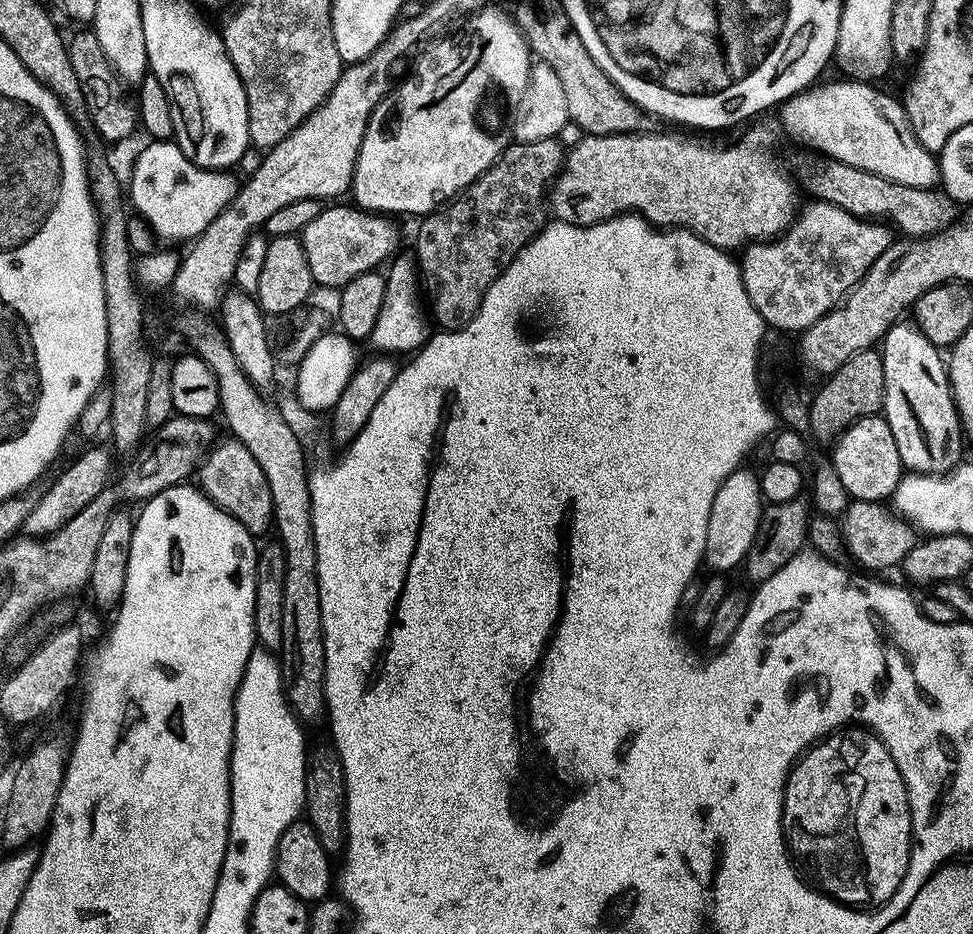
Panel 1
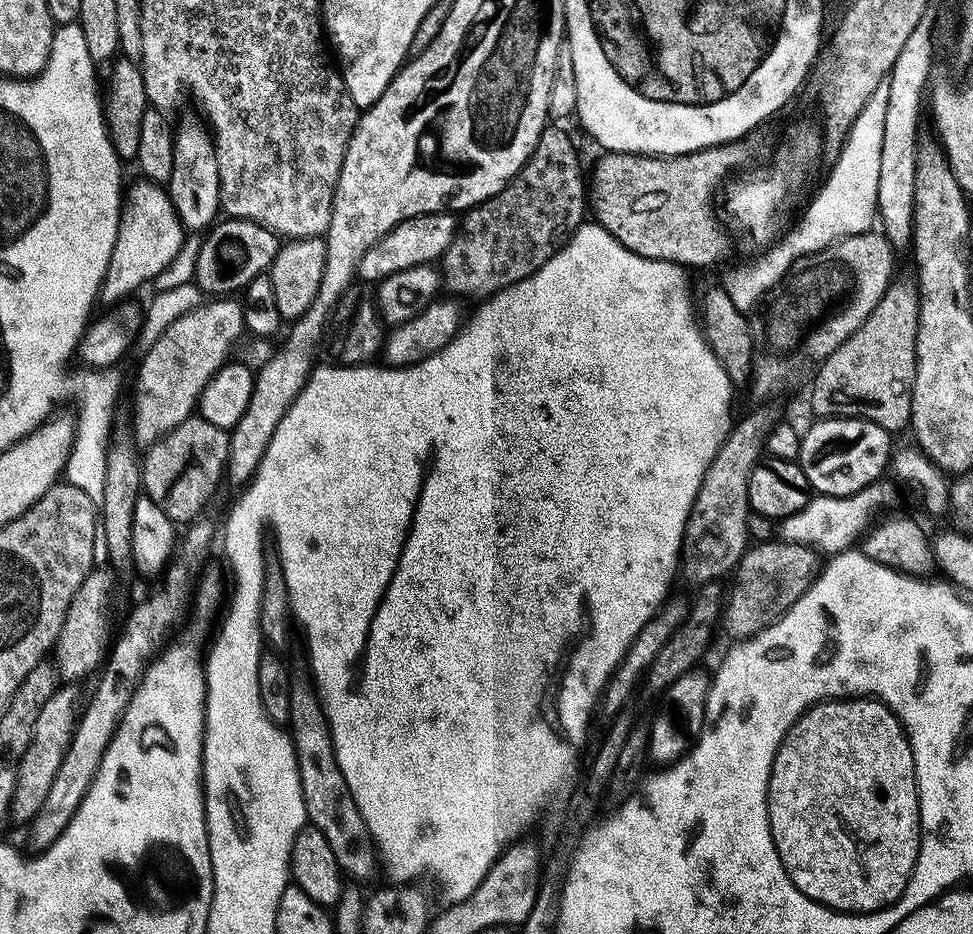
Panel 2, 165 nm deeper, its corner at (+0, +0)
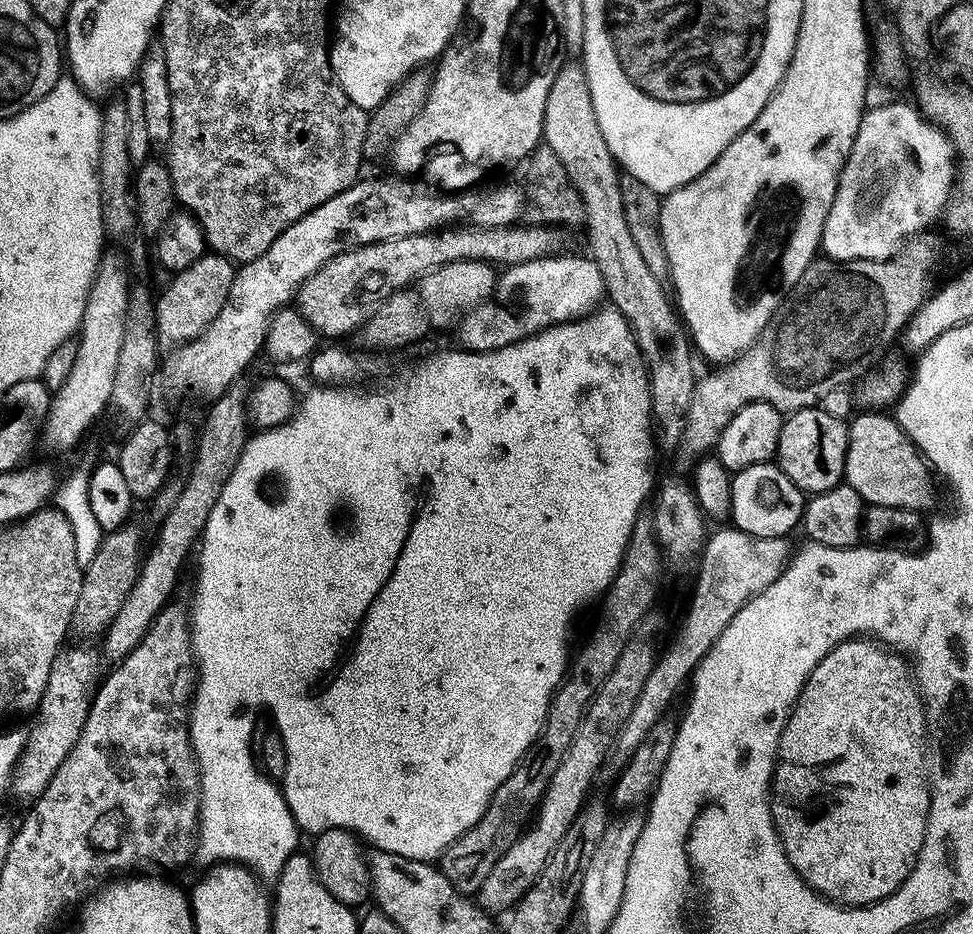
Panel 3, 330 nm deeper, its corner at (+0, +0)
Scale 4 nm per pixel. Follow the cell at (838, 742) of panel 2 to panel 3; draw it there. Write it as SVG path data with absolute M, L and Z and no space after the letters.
M868 638L843 640L836 648L831 648L814 666L814 670L804 683L804 689L796 699L776 746L776 763L770 785L770 803L772 806L772 825L776 827L776 836L784 848L790 866L801 876L805 884L819 892L825 900L841 906L867 906L885 900L894 894L906 882L908 875L920 857L924 845L924 835L928 829L928 811L932 794L930 776L926 771L926 721L924 719L924 701L922 693L914 679L913 669L903 655L889 650L879 642Z

